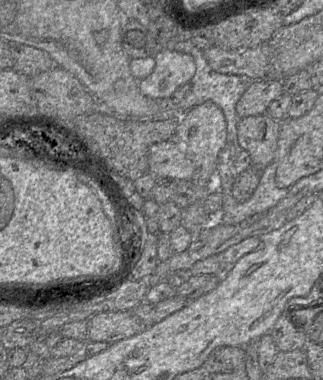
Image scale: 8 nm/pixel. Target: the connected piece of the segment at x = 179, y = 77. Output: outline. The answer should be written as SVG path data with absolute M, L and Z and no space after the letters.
M165 46L155 56L152 73L138 80L139 89L151 99L169 101L180 86L191 81L195 71L195 60L190 54Z

